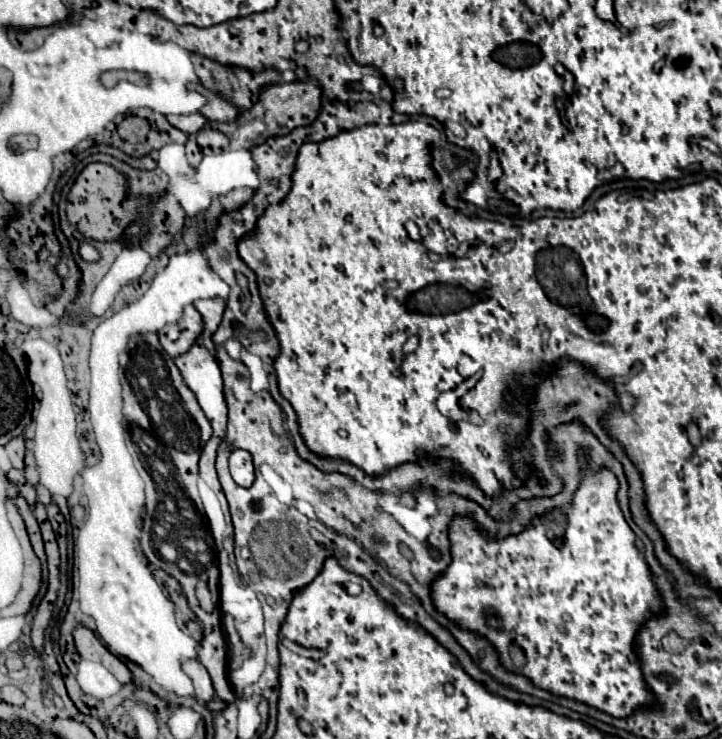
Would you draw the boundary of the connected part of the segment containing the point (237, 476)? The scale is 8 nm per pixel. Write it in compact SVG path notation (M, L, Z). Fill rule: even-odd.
M236 449L230 455L230 475L240 487L250 487L254 481L254 463L248 451Z

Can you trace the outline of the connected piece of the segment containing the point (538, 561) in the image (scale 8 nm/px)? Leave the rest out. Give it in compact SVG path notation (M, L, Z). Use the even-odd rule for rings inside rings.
M584 469L582 485L576 491L574 503L566 509L566 513L556 513L556 517L534 519L534 523L532 523L534 529L528 529L520 535L510 535L506 539L488 539L486 535L482 535L480 527L476 525L476 521L472 517L456 517L450 525L452 563L448 565L448 571L444 571L444 575L440 575L440 579L436 579L432 583L432 599L434 599L436 609L442 611L444 615L448 615L448 619L456 619L456 623L460 623L460 627L472 627L472 631L476 631L478 635L484 635L484 639L488 639L496 647L496 651L500 651L500 661L510 671L528 675L528 679L532 679L532 683L536 683L540 689L552 691L556 695L564 695L568 699L588 703L612 717L628 717L632 711L636 711L636 707L654 707L656 705L656 703L652 703L652 695L648 695L648 689L644 687L644 679L640 679L640 663L636 663L636 651L634 651L632 643L634 643L636 627L640 625L642 617L650 611L650 605L656 605L658 593L654 589L652 577L648 573L648 567L646 567L642 555L634 547L636 537L634 537L632 529L628 527L628 523L624 521L624 515L616 501L616 491L618 491L618 481L612 471ZM560 627L564 627L566 633L560 633Z

